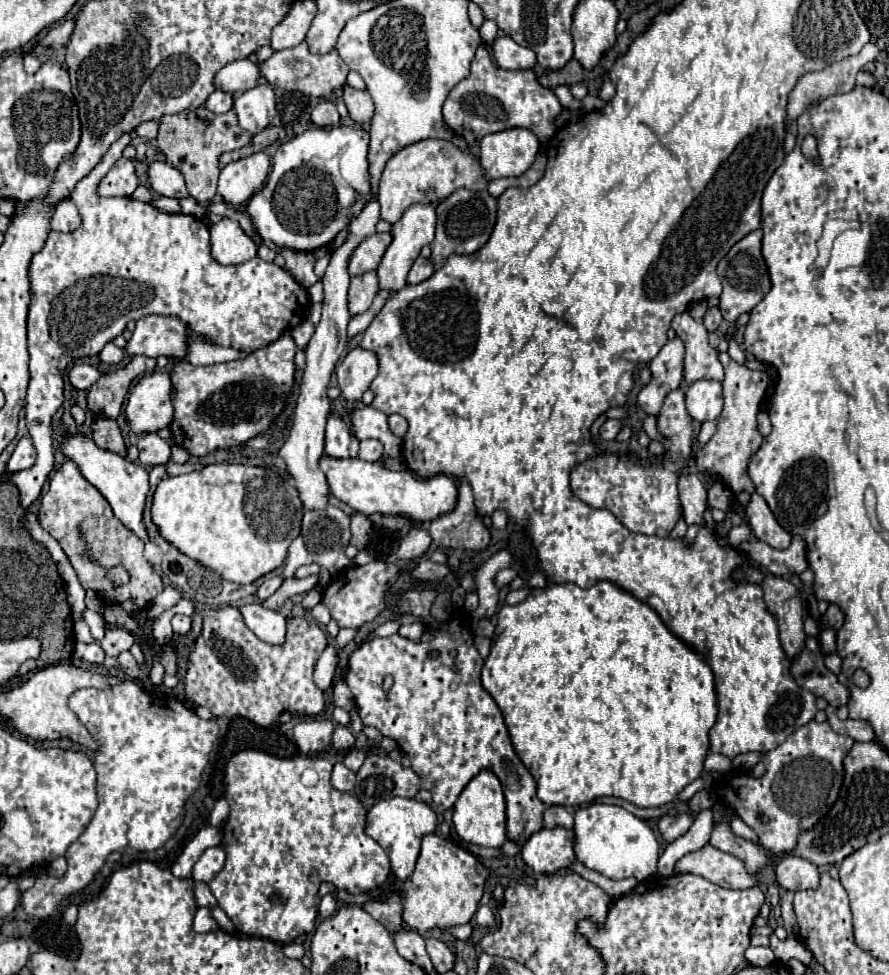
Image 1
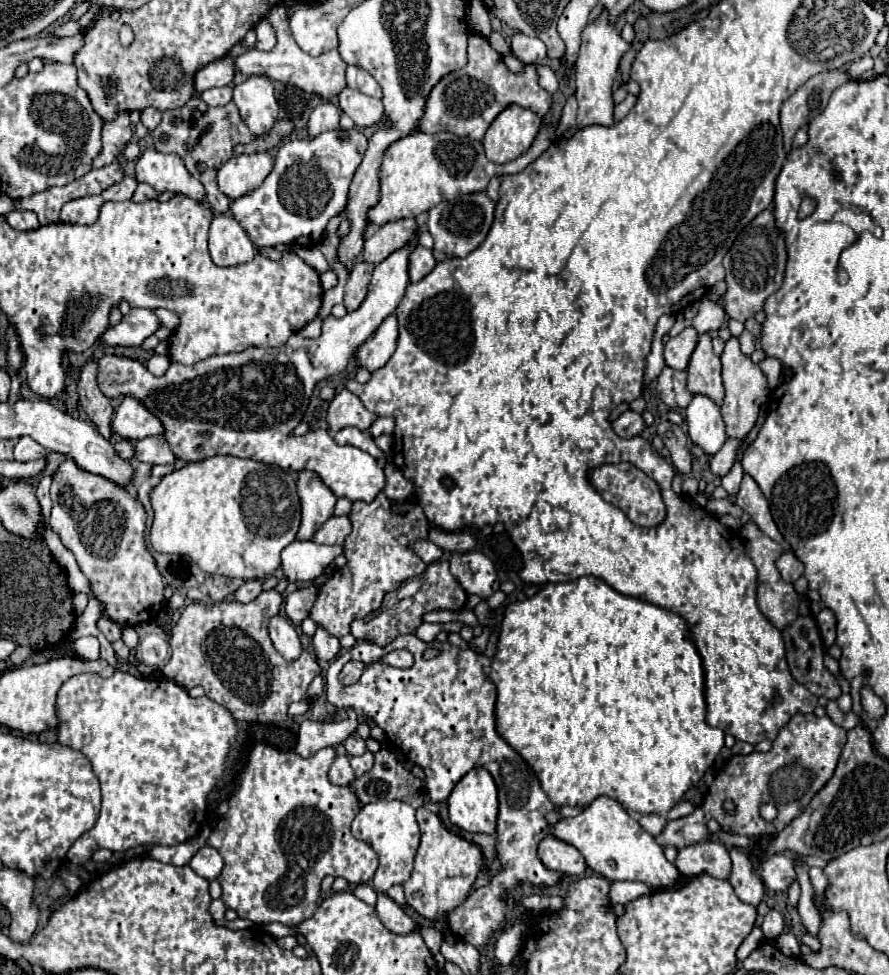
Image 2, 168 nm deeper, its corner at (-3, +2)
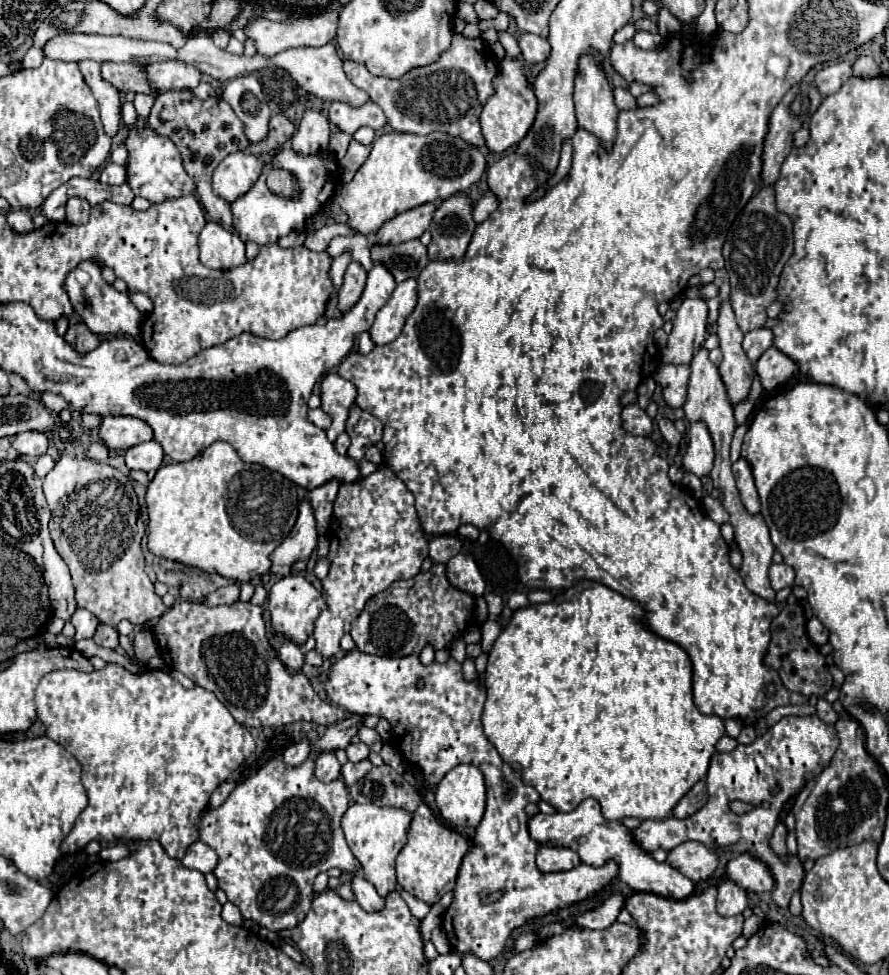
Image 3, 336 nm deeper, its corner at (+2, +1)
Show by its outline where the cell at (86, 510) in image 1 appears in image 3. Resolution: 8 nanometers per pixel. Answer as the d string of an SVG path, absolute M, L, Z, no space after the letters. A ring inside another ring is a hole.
M62 455L42 479L42 487L52 511L50 535L56 551L70 567L78 607L94 613L110 627L116 627L122 619L144 625L162 617L166 607L144 571L140 541L146 527L140 519L132 481L110 465Z

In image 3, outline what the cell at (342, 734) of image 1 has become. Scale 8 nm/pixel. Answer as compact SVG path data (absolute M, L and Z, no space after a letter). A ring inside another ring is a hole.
M350 743L350 745L346 747L346 753L348 753L348 759L350 759L352 763L356 763L356 761L366 759L366 757L368 757L368 753L370 753L370 749L368 749L368 745L366 745L366 743L358 743L358 745Z

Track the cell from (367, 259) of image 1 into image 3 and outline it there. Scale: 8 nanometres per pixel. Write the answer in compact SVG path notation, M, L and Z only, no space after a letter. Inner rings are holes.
M424 203L420 207L414 207L406 213L396 215L394 219L386 221L374 235L374 243L378 245L400 245L410 239L418 239L430 225L432 213L436 205Z

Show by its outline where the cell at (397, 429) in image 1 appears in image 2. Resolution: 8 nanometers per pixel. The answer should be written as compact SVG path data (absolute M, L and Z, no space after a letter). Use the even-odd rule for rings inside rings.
M377 418L367 430L365 434L369 434L371 438L377 438L381 434L393 434L393 428L395 428L395 420L393 418Z

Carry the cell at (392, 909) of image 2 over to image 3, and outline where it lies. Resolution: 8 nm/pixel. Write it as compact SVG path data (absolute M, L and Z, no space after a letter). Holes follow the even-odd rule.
M358 875L352 877L352 887L354 887L354 895L356 901L360 903L360 907L368 913L376 913L384 909L384 897L378 895L378 891L374 889L374 885Z

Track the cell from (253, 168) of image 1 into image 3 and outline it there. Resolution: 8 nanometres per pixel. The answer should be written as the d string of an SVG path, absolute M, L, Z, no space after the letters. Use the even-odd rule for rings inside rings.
M242 151L230 153L214 171L212 185L214 193L228 203L236 201L256 183L264 163L256 155L246 155Z

